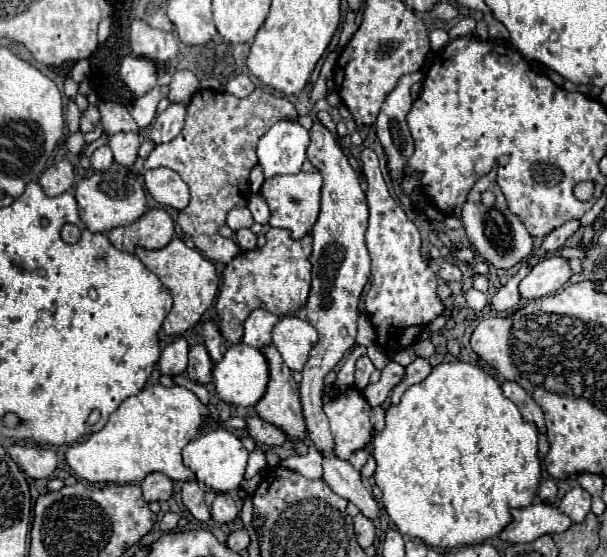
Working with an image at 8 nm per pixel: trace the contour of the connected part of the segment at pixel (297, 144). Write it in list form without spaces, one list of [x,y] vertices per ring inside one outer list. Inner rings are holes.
[[[275,122],[259,140],[257,156],[265,178],[275,174],[295,174],[305,162],[309,132],[297,122]]]

